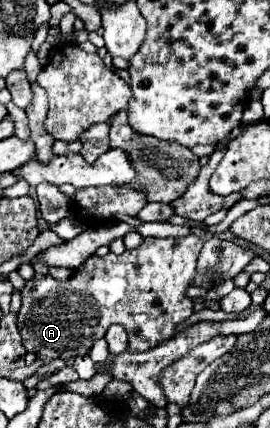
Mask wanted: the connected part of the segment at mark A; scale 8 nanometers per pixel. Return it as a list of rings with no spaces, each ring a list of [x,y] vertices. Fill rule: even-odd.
[[[188,234],[188,236],[182,236],[182,238],[144,238],[144,242],[142,242],[138,248],[126,250],[122,256],[116,256],[116,254],[112,254],[112,252],[108,252],[106,256],[96,256],[96,254],[90,256],[90,260],[86,260],[86,264],[82,264],[82,268],[78,268],[78,270],[70,276],[70,280],[66,280],[66,282],[54,280],[54,278],[50,278],[50,276],[40,276],[40,274],[36,274],[32,280],[26,282],[26,286],[24,286],[24,290],[22,290],[22,308],[20,308],[20,312],[18,312],[18,328],[20,328],[20,332],[22,332],[24,346],[28,348],[28,352],[36,352],[36,356],[42,358],[44,362],[50,362],[52,358],[64,358],[64,360],[68,360],[68,358],[74,358],[74,356],[84,356],[84,354],[88,354],[92,342],[98,340],[98,338],[102,338],[102,336],[106,334],[106,330],[108,330],[112,324],[124,326],[124,330],[128,332],[128,350],[134,350],[134,352],[144,352],[144,350],[150,350],[150,348],[162,344],[164,340],[170,340],[170,338],[176,334],[178,324],[186,322],[186,320],[192,316],[192,312],[194,312],[194,310],[192,310],[194,302],[186,296],[186,290],[192,286],[192,280],[194,280],[194,276],[196,276],[196,260],[198,260],[198,254],[200,254],[200,250],[202,250],[202,244],[204,244],[204,240],[202,240],[198,234]]]

